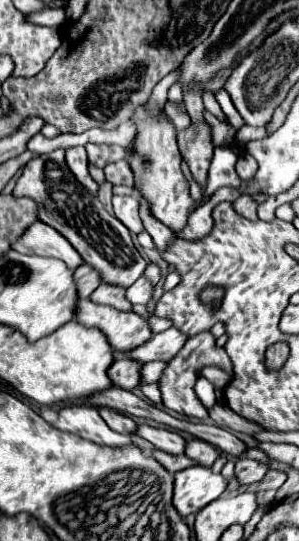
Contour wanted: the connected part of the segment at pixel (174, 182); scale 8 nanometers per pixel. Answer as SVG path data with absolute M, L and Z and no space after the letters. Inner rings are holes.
M140 105L134 109L134 119L136 119L136 131L138 131L136 133L136 149L128 159L130 169L134 173L134 189L140 193L140 197L144 201L148 201L152 215L160 223L168 225L168 229L178 233L186 225L190 210L192 212L201 206L202 201L201 199L192 201L192 197L188 193L188 183L180 169L182 155L180 155L178 143L176 143L176 127L166 117L164 109L160 109L158 115L152 117L148 113L146 105Z

